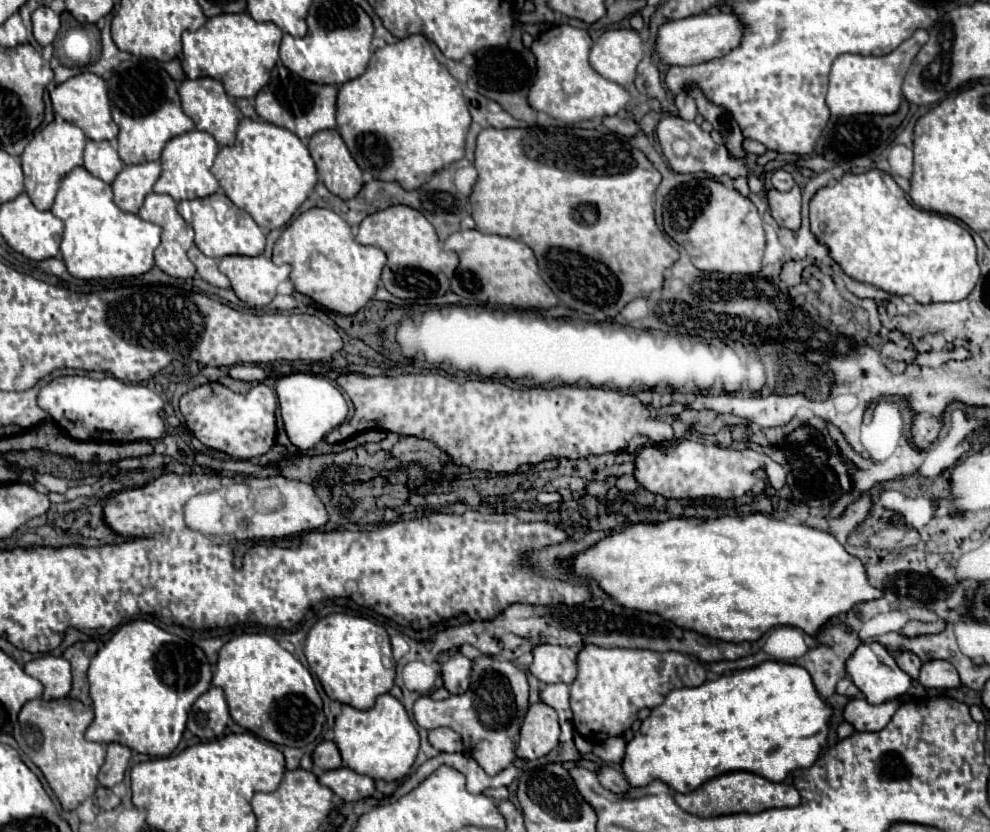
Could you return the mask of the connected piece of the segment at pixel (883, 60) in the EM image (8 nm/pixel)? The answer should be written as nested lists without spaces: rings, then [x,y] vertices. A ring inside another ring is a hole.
[[[916,30],[904,44],[884,56],[860,56],[860,54],[840,54],[830,70],[830,88],[826,104],[834,116],[852,114],[894,114],[902,100],[902,80],[922,44],[928,40],[926,30]]]

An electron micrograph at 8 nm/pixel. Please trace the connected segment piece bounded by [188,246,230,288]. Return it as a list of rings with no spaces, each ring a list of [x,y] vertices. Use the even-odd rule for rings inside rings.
[[[192,246],[192,248],[188,250],[188,258],[190,258],[192,264],[196,266],[198,276],[200,276],[202,280],[206,280],[208,284],[218,286],[218,288],[228,288],[228,286],[230,286],[228,276],[224,276],[224,274],[218,270],[218,260],[216,260],[216,258],[204,256],[196,246]]]

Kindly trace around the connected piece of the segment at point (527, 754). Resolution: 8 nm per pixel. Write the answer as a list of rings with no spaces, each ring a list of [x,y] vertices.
[[[536,702],[522,722],[516,756],[522,760],[538,760],[558,746],[558,736],[560,726],[556,710],[548,708],[544,702]]]

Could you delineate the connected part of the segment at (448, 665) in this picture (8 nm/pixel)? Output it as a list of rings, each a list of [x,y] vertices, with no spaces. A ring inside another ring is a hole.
[[[450,650],[450,652],[446,652],[446,656],[448,656],[448,660],[446,662],[440,662],[444,688],[450,694],[466,692],[468,690],[468,684],[470,684],[472,662],[460,650]]]

